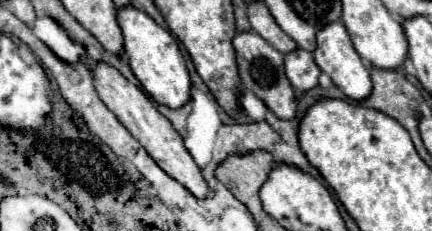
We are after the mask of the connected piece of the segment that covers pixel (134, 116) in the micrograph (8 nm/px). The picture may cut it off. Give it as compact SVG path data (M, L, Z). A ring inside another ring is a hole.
M100 62L100 66L96 66L96 70L92 70L92 78L94 78L94 88L96 88L100 100L108 106L108 110L114 112L114 116L122 122L122 126L146 148L146 152L154 158L154 162L168 176L172 176L174 180L184 184L196 198L206 198L208 196L208 184L204 182L204 178L200 174L200 168L196 166L196 162L192 160L192 156L184 148L182 136L154 108L150 98L138 86L128 82L114 66L104 66L104 62Z

